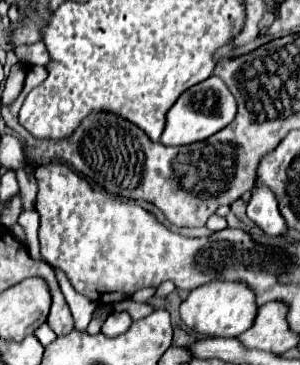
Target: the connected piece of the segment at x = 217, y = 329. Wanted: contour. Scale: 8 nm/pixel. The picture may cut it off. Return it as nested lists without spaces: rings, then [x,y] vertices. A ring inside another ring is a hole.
[[[213,281],[193,289],[181,303],[179,313],[181,321],[191,331],[197,331],[207,337],[239,337],[243,331],[249,329],[249,325],[253,325],[257,305],[255,305],[255,295],[251,293],[251,289],[247,289],[247,285]]]

